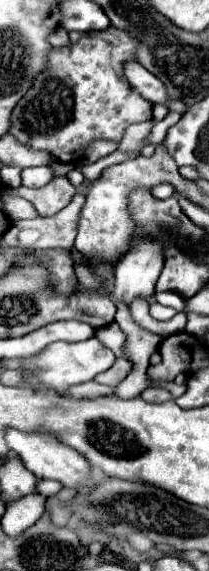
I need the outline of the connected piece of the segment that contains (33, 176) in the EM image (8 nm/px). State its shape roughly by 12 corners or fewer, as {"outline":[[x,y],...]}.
{"outline":[[49,166],[25,168],[21,184],[41,188],[53,178]]}

